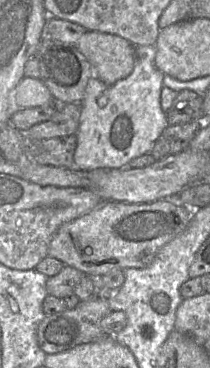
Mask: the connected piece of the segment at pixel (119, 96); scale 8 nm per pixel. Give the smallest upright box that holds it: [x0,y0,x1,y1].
[74,45,168,170]

